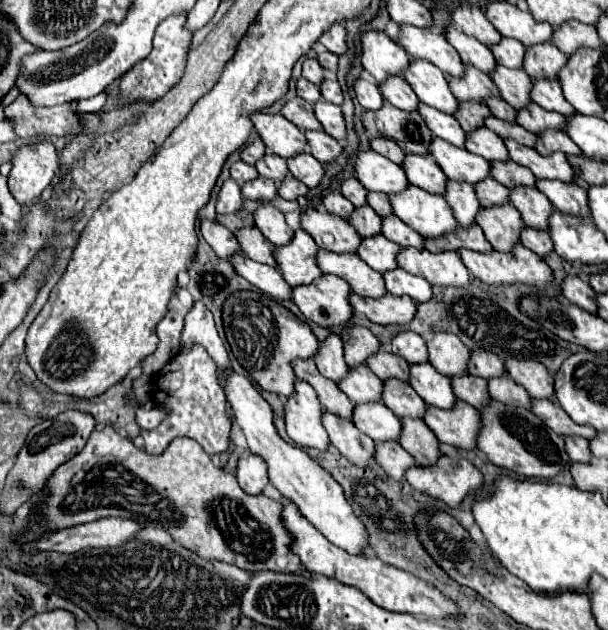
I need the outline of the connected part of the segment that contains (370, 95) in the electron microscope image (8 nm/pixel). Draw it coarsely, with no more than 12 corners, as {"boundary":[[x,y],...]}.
{"boundary":[[354,81],[356,99],[364,109],[380,109],[376,83]]}

